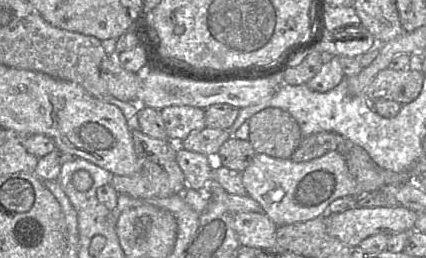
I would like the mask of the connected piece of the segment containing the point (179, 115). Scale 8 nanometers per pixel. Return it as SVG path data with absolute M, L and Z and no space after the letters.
M169 106L160 111L168 139L179 143L191 132L206 128L204 109L191 106Z

